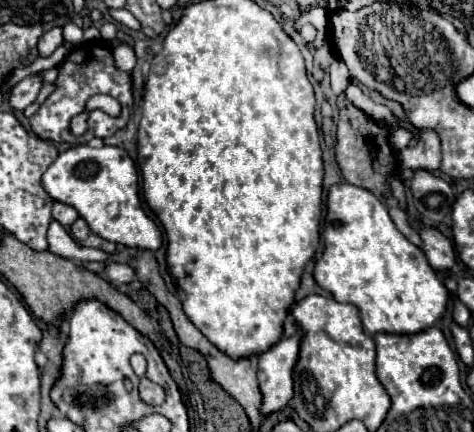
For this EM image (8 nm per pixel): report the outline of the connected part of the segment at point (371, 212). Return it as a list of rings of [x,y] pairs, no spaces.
[[[349,182],[335,184],[327,198],[325,218],[325,252],[315,264],[315,280],[321,288],[329,290],[337,302],[355,304],[361,312],[361,322],[367,334],[391,332],[391,334],[415,334],[433,326],[447,308],[447,288],[441,278],[429,266],[421,248],[411,244],[393,224],[387,208],[365,188]]]

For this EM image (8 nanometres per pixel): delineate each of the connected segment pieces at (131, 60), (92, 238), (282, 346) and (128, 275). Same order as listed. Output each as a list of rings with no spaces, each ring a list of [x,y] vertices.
[[[119,42],[115,48],[113,48],[113,56],[115,56],[115,64],[117,68],[125,70],[125,72],[131,72],[135,68],[135,50],[125,44],[125,42]]]
[[[77,218],[73,224],[71,224],[71,236],[73,236],[73,240],[77,242],[77,244],[81,244],[81,246],[91,246],[91,248],[99,248],[99,250],[105,250],[105,252],[115,252],[115,244],[113,242],[107,242],[107,240],[103,240],[103,238],[99,238],[99,236],[95,236],[95,234],[91,234],[91,230],[89,230],[89,226],[87,226],[87,222],[83,220],[83,218]]]
[[[301,334],[279,340],[267,352],[259,354],[257,380],[261,388],[261,414],[267,416],[283,408],[293,396],[293,366],[299,352]]]
[[[107,264],[105,272],[107,272],[109,280],[113,280],[117,286],[135,280],[135,268],[129,264]]]

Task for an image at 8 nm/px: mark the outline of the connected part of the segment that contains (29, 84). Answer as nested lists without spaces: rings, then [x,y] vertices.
[[[39,74],[21,80],[21,82],[19,82],[17,86],[13,86],[13,90],[9,92],[9,106],[11,106],[13,110],[23,110],[23,108],[27,108],[27,106],[37,98],[41,86],[43,86],[43,84],[41,84]]]

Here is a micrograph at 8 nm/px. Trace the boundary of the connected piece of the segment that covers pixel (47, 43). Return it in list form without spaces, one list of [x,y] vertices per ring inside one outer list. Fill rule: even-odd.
[[[51,28],[49,32],[45,32],[37,44],[39,48],[39,54],[41,56],[51,56],[55,52],[55,48],[63,42],[63,32],[61,28]]]

